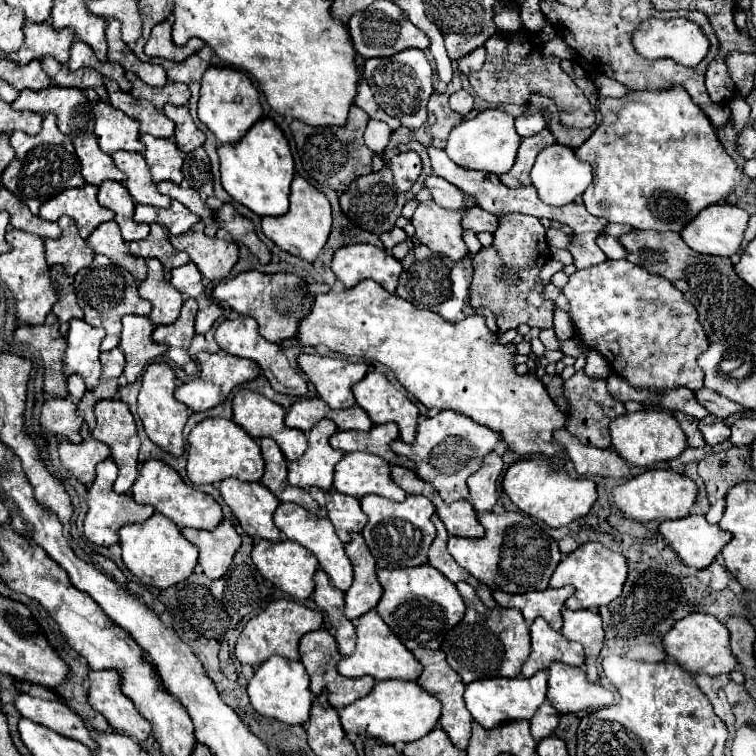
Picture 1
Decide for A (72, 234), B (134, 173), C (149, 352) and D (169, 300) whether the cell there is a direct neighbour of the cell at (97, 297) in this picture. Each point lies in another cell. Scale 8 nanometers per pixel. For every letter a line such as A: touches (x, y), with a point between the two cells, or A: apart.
A: touches (86, 266)
B: apart
C: touches (121, 323)
D: touches (145, 299)

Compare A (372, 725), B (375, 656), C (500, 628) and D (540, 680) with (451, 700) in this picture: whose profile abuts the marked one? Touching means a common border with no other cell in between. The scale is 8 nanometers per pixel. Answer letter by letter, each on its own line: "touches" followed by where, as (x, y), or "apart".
A: touches (432, 696)
B: touches (420, 662)
C: touches (452, 667)
D: touches (466, 705)

